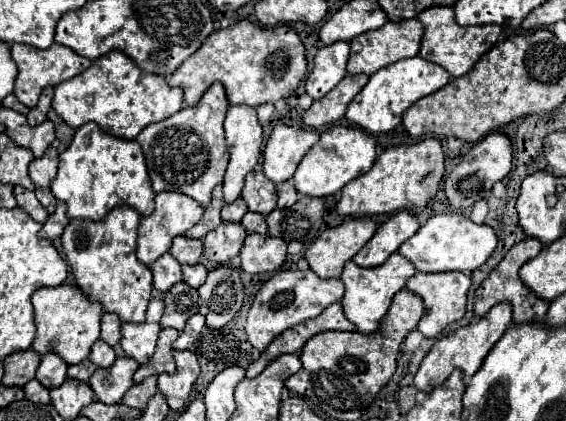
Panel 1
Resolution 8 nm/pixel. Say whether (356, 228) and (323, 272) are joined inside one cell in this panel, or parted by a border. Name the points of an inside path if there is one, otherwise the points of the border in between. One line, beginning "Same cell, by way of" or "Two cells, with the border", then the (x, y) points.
Same cell, by way of (332, 246)

